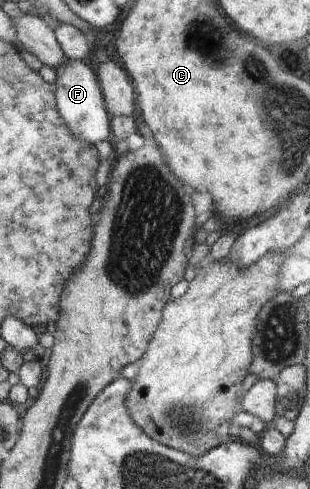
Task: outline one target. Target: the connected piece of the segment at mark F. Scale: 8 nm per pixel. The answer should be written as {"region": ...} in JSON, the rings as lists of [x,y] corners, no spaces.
{"region":[[[65,59],[56,66],[54,85],[58,111],[77,140],[81,139],[88,145],[96,145],[103,140],[113,140],[110,127],[111,115],[105,108],[97,73],[87,63],[79,59]]]}

